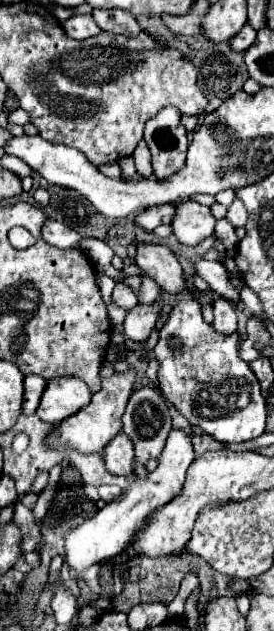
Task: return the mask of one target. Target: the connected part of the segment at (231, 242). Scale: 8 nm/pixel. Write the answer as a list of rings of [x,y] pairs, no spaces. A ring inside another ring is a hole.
[[[220,219],[220,221],[216,223],[216,237],[226,245],[226,251],[228,251],[228,253],[234,253],[236,247],[238,247],[238,243],[240,243],[238,235],[234,233],[234,227],[232,227],[230,223],[226,223],[224,219]]]

